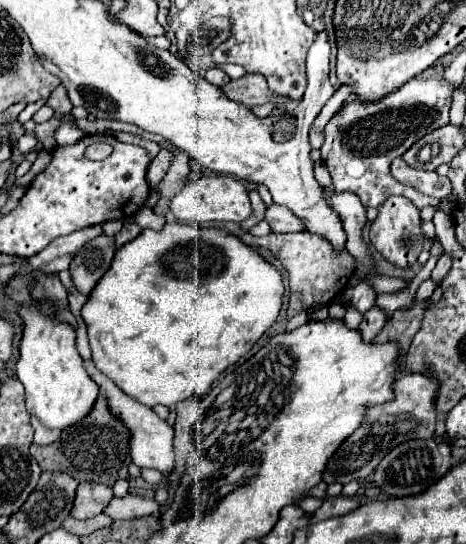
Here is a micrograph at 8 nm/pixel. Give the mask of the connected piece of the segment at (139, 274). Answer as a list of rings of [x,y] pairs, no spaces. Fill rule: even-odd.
[[[173,222],[173,224],[165,224],[161,230],[143,230],[135,240],[127,242],[115,252],[111,268],[105,272],[105,276],[99,280],[99,284],[91,292],[89,300],[85,302],[81,310],[81,316],[87,324],[93,362],[99,370],[103,370],[107,378],[111,378],[127,396],[139,400],[145,406],[153,408],[155,404],[163,404],[163,406],[175,408],[179,400],[185,400],[189,396],[207,394],[211,384],[253,348],[253,344],[265,334],[265,330],[279,316],[279,310],[283,304],[283,292],[285,292],[285,286],[283,286],[281,272],[273,264],[269,264],[255,248],[243,244],[237,236],[229,234],[225,228],[197,228],[197,226]]]

